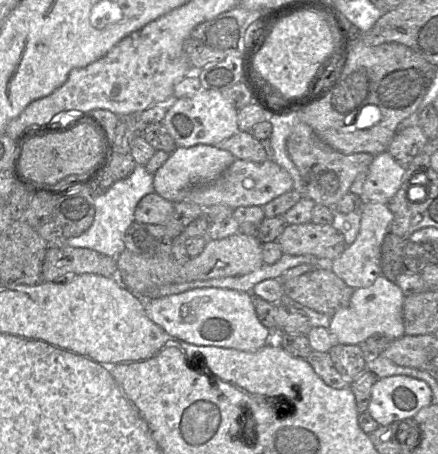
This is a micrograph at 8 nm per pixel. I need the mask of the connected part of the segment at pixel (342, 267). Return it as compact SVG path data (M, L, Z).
M367 201L361 210L360 229L353 243L330 263L330 270L354 290L367 288L381 275L381 247L393 214L385 203Z

